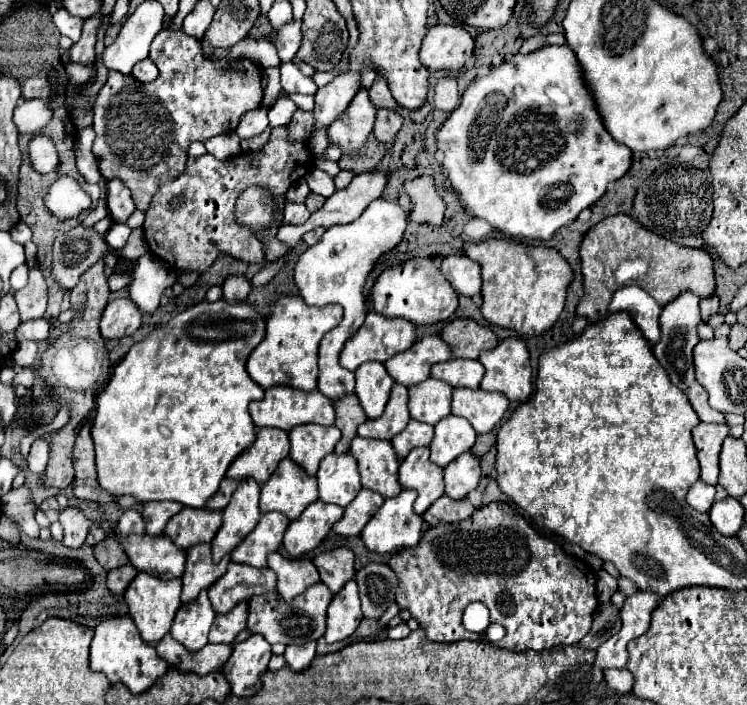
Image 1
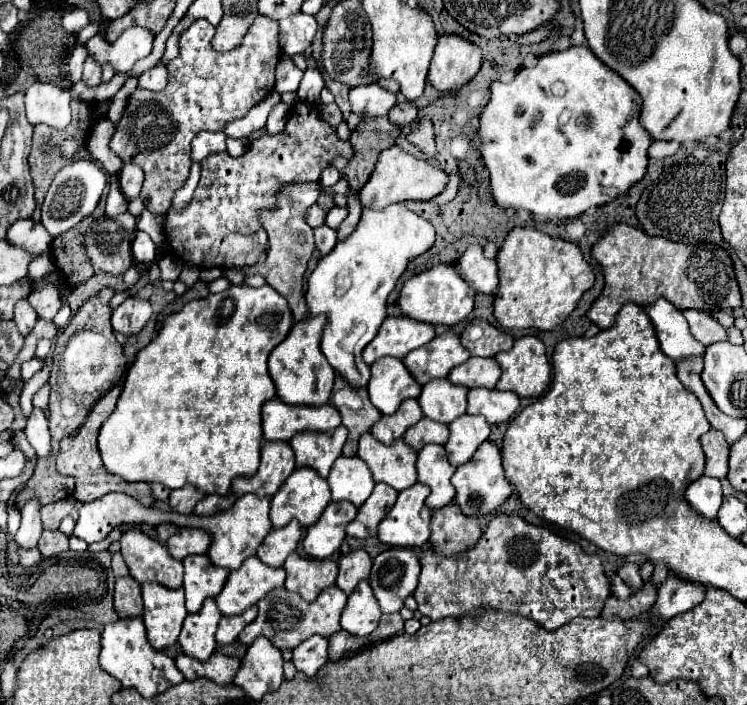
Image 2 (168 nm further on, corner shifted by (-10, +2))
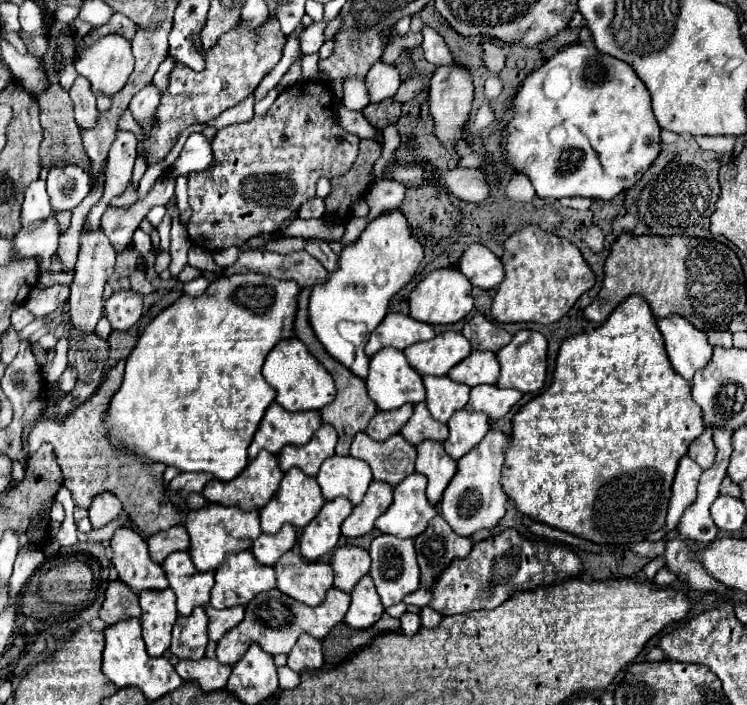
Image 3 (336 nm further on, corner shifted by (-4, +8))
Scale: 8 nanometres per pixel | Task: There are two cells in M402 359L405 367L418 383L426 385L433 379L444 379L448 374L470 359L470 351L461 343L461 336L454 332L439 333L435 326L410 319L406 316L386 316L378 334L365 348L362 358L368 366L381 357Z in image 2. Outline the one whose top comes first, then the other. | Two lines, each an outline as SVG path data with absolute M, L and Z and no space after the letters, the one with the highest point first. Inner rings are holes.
M386 316L378 334L365 348L362 358L368 366L381 357L403 359L406 354L427 345L438 336L438 329L406 316Z
M454 332L438 333L438 336L414 351L402 361L418 383L426 385L433 379L444 379L448 374L472 357L461 343L461 336Z

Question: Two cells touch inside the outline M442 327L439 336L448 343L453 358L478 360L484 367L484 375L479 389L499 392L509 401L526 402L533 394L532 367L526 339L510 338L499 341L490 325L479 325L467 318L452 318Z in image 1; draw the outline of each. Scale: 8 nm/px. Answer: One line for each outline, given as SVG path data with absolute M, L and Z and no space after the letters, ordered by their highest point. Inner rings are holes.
M452 318L442 327L439 336L448 343L453 358L477 360L480 352L493 349L499 343L490 325L479 325L467 318Z
M506 338L499 341L493 349L480 352L477 360L485 370L479 389L502 393L511 402L526 402L533 394L532 367L530 367L531 362L526 339Z

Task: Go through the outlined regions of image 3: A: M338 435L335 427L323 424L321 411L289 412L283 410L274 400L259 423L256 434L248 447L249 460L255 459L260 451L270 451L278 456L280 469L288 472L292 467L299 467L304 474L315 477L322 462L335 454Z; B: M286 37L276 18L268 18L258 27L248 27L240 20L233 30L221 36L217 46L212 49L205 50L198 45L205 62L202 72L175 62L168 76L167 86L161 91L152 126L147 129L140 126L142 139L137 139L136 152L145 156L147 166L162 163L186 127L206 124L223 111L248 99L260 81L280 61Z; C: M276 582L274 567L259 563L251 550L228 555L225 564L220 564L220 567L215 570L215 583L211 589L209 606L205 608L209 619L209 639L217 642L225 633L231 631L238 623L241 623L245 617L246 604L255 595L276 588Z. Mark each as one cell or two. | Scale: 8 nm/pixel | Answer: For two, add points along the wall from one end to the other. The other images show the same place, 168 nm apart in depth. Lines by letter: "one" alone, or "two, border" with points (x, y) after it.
A: two, border (323, 424), (306, 442), (299, 445), (287, 444), (279, 452), (278, 456)
B: one
C: two, border (209, 606), (211, 605), (218, 609), (238, 604), (244, 606)

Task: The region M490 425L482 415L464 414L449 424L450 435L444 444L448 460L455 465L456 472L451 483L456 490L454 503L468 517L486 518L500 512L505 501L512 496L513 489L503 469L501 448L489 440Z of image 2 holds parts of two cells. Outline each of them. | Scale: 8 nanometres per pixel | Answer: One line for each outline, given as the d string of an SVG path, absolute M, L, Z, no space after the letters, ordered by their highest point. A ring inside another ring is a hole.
M464 414L449 424L450 435L444 444L448 460L457 468L474 457L478 447L489 440L490 425L482 415Z
M484 441L478 447L474 457L468 463L459 465L451 477L451 483L456 490L454 503L462 510L462 514L468 517L486 518L500 512L505 501L512 496L513 489L510 481L506 479L503 469L501 448L492 441Z

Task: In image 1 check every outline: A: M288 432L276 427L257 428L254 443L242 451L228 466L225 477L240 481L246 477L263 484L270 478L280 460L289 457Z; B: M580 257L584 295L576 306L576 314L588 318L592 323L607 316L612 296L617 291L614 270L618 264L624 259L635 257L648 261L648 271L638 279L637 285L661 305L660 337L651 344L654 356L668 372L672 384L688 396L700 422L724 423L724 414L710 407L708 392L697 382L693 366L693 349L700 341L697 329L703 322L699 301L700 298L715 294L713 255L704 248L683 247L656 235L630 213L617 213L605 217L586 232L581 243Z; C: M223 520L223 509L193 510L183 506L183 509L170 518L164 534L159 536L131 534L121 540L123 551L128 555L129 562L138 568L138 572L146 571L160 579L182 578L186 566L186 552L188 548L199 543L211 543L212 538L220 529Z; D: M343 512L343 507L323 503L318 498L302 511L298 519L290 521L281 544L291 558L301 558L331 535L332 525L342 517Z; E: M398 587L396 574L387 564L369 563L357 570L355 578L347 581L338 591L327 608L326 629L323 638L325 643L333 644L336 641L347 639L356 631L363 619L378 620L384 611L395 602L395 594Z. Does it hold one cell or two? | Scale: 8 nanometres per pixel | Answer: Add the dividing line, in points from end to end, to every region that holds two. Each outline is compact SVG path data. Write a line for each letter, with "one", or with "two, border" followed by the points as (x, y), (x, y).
A: one
B: two, border (699, 298), (691, 290), (684, 289), (661, 306)
C: two, border (164, 534), (175, 544), (186, 550)
D: one
E: two, border (355, 578), (360, 610), (363, 617)

